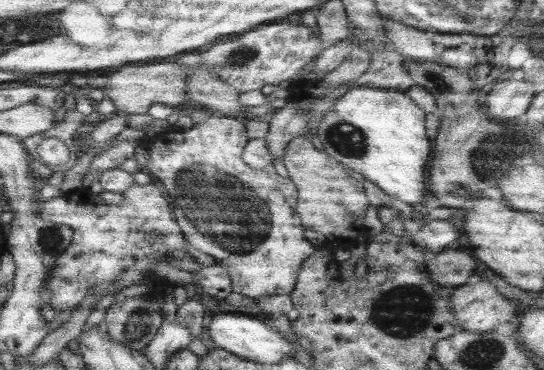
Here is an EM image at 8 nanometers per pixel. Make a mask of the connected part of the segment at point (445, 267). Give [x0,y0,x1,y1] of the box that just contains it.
[427,252,475,289]

